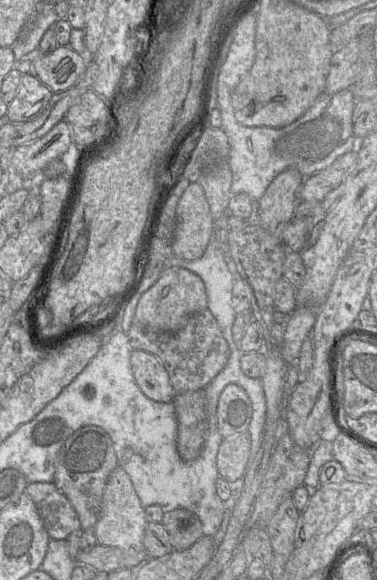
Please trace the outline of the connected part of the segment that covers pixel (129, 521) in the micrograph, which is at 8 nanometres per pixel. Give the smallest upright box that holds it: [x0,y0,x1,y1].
[93,466,147,549]

